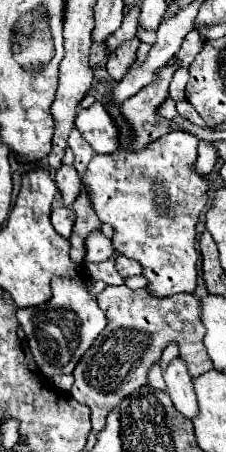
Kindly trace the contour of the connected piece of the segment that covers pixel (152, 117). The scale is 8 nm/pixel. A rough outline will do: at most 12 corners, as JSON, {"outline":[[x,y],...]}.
{"outline":[[174,65],[122,103],[142,149],[170,131],[182,131],[158,117],[168,99]]}

